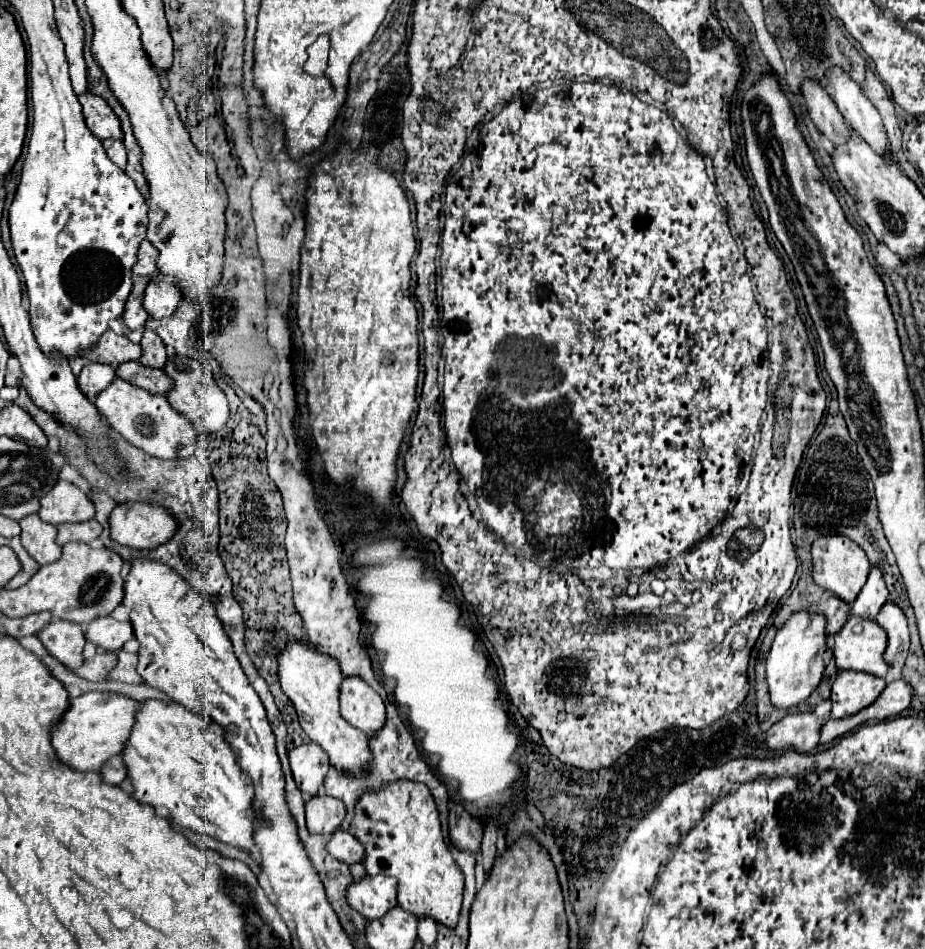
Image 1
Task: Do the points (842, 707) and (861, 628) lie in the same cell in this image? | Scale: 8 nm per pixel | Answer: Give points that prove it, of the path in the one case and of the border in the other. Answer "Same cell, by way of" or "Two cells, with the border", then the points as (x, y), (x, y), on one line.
Two cells, with the border (840, 670), (868, 672), (869, 674), (874, 674), (875, 676), (885, 677)

